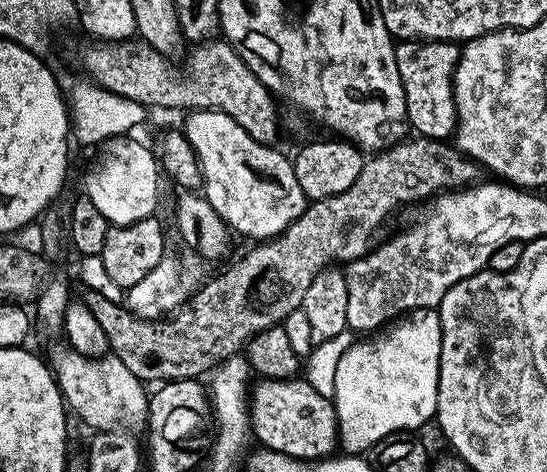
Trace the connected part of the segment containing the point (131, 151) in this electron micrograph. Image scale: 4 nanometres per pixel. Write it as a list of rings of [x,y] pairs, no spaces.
[[[119,137],[116,139],[107,139],[105,143],[101,144],[98,156],[94,159],[94,164],[86,171],[86,191],[84,191],[85,198],[92,201],[92,205],[96,205],[96,209],[100,209],[100,213],[104,213],[104,217],[111,225],[116,227],[123,227],[124,225],[132,225],[136,221],[144,221],[151,218],[155,214],[154,210],[158,207],[158,175],[160,179],[160,159],[157,154],[154,155],[141,143],[140,140],[134,139],[138,137]]]

